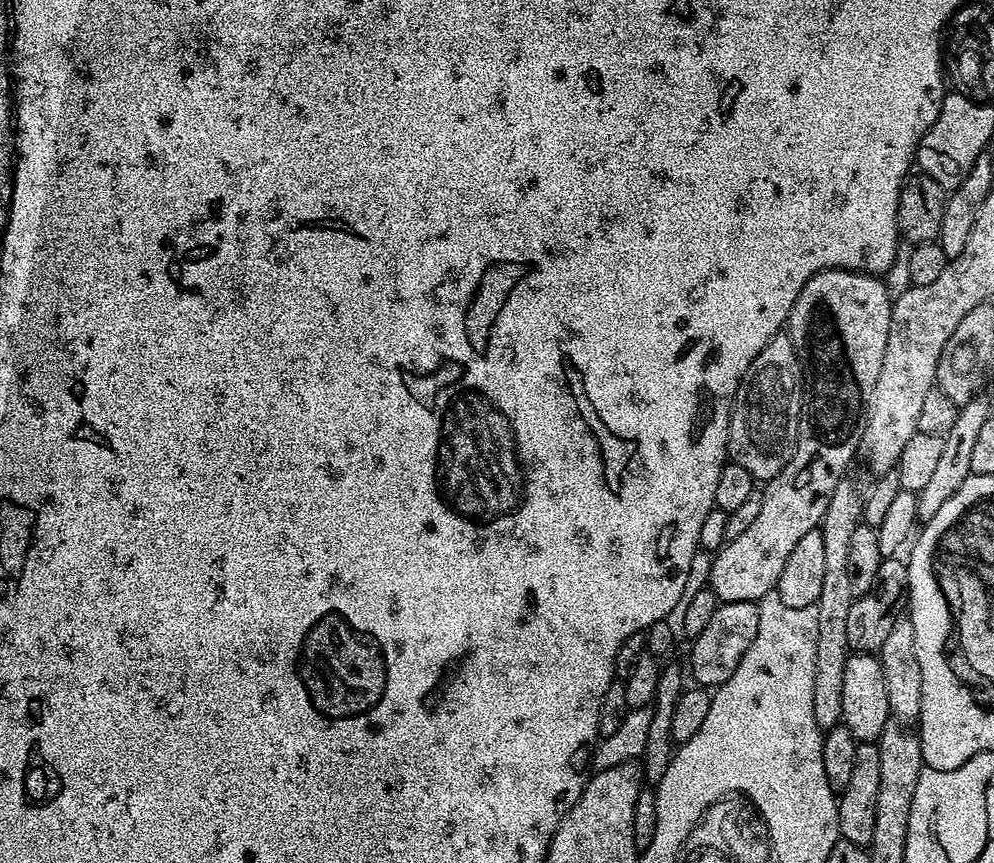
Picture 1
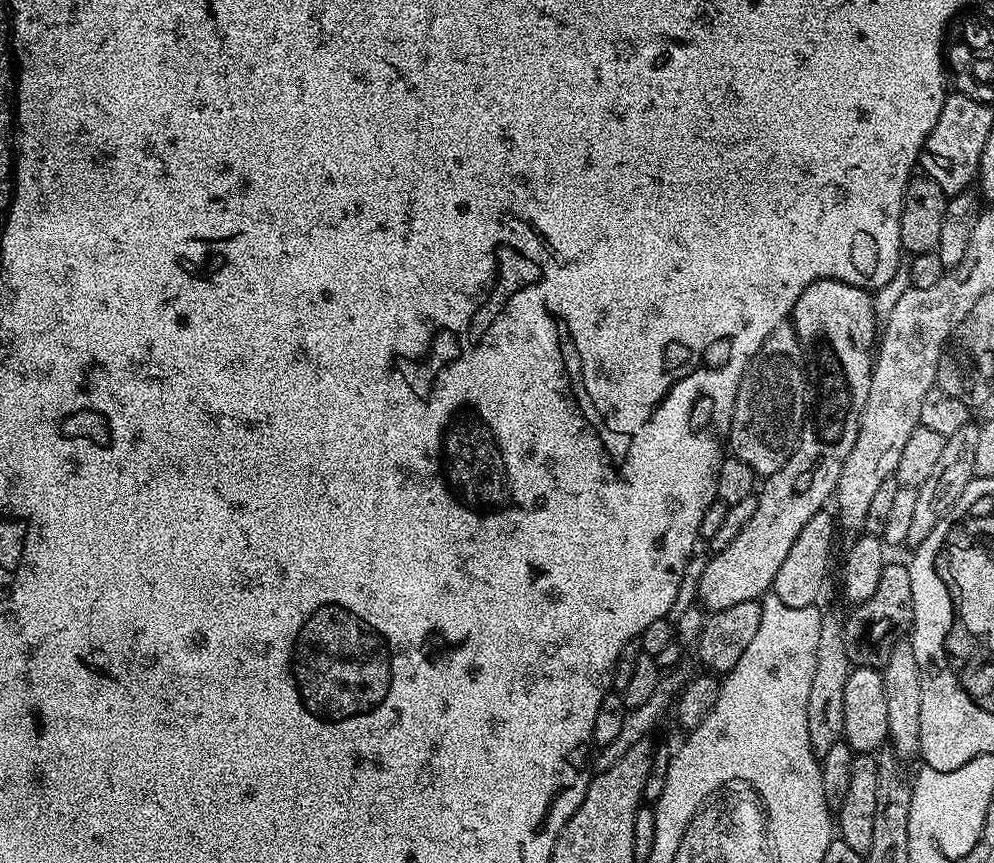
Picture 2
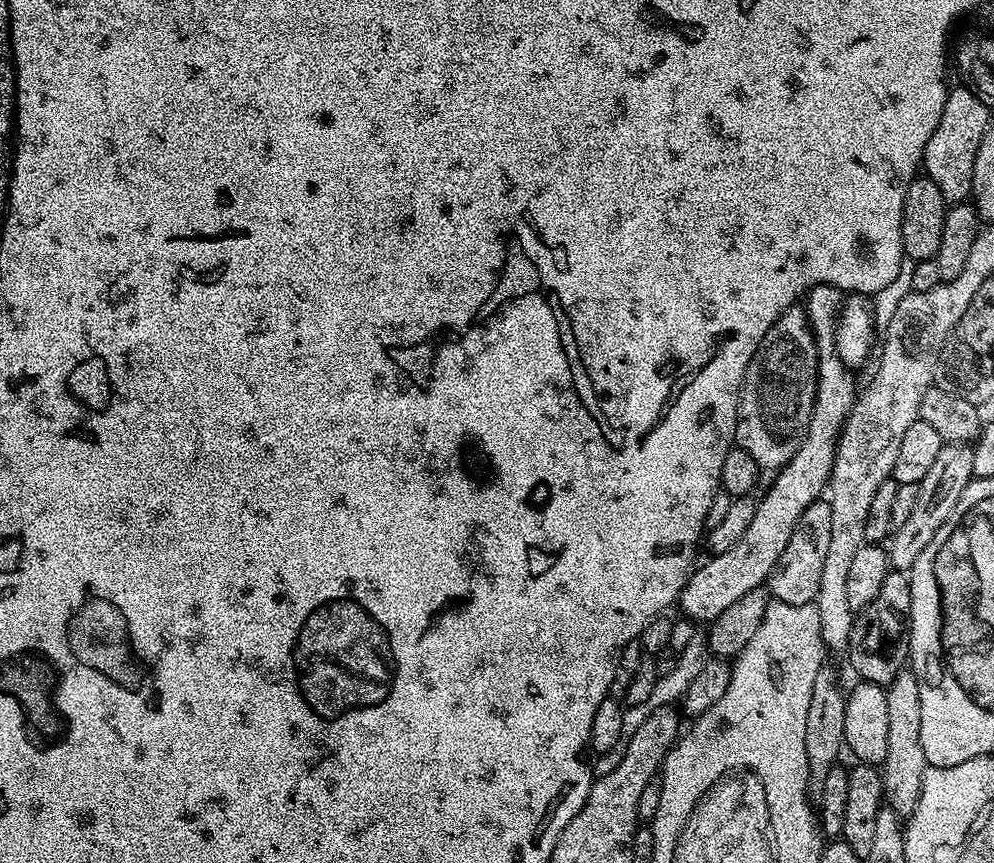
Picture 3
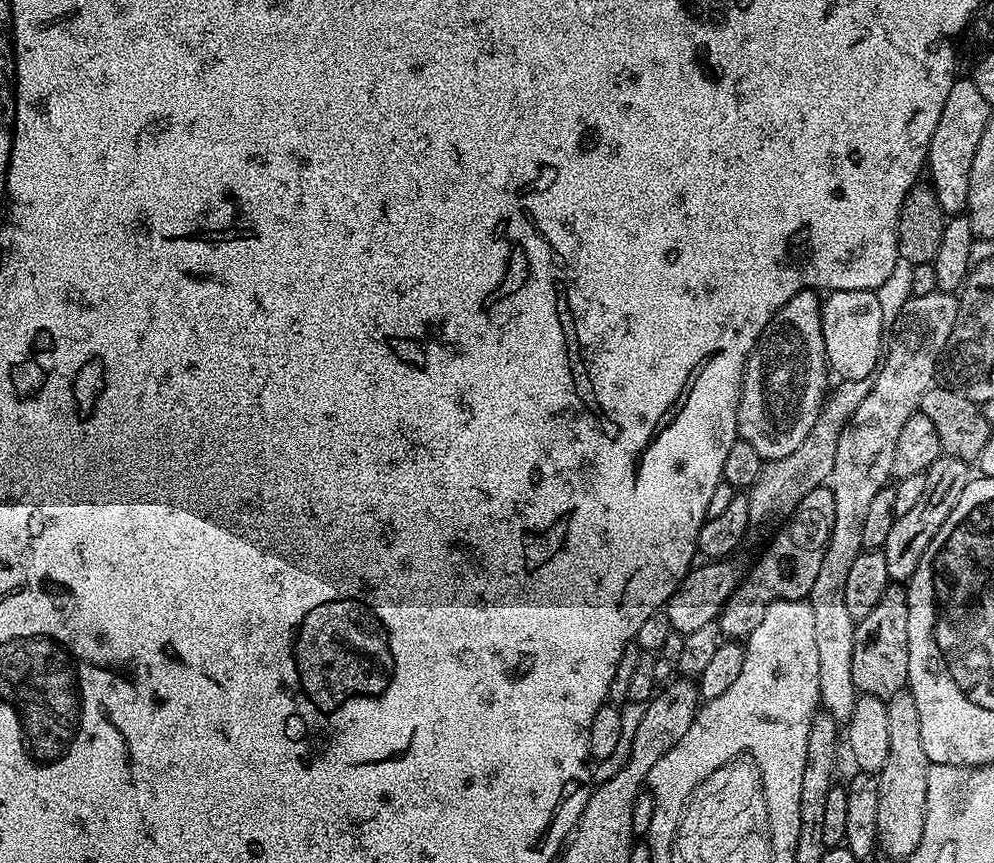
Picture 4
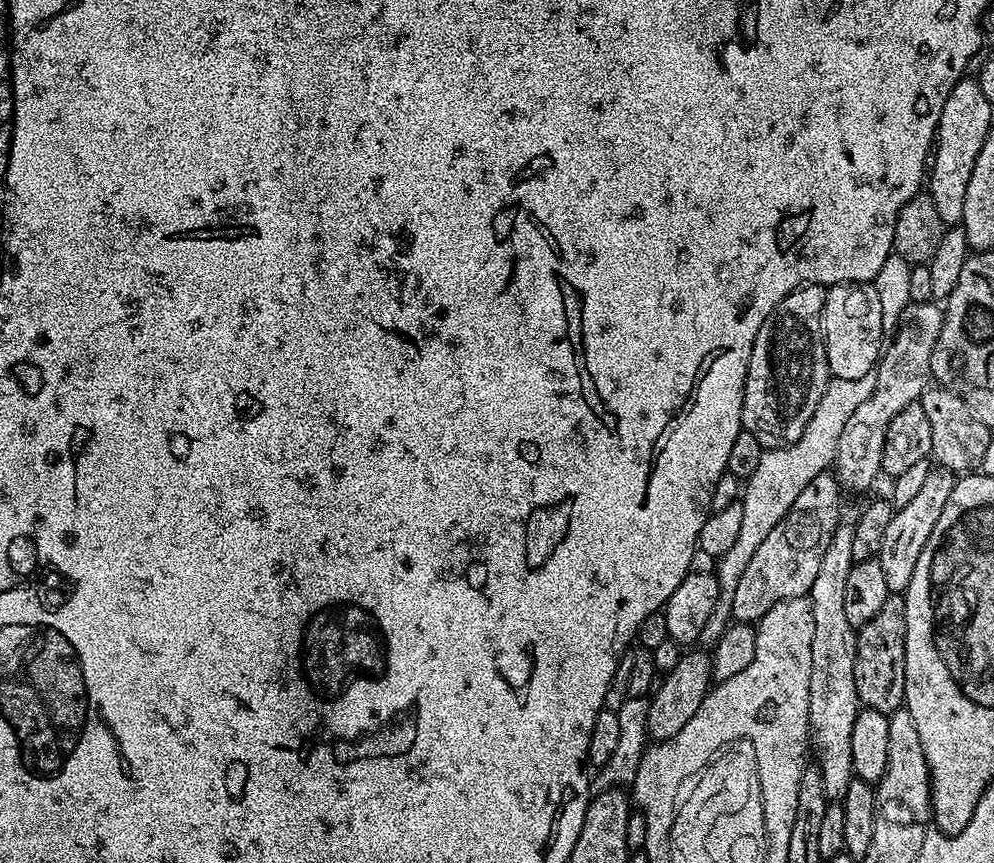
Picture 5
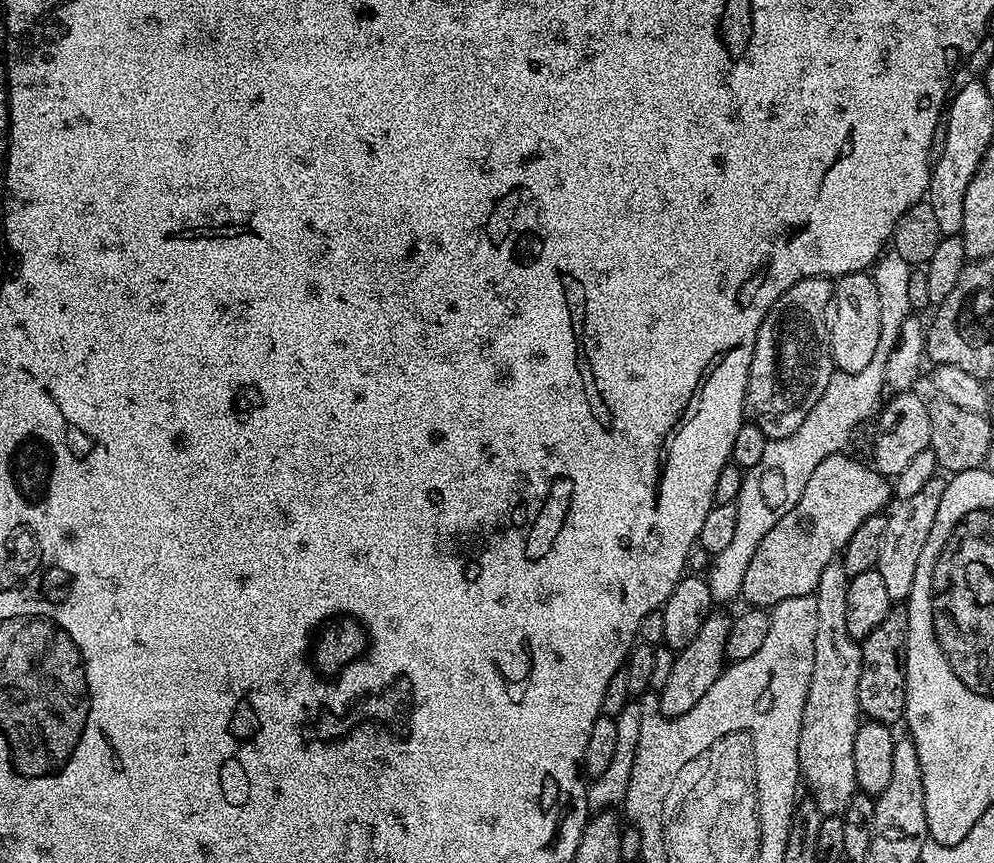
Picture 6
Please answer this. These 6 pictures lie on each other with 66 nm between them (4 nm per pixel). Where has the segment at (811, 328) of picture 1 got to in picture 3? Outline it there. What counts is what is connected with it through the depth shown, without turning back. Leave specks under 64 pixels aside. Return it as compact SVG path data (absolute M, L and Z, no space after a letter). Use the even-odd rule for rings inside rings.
M819 284L809 288L806 293L806 311L812 332L816 336L816 397L812 403L812 413L808 419L808 429L800 442L799 450L792 459L775 473L776 481L772 489L756 501L754 522L750 522L746 534L717 556L709 555L704 565L697 567L688 577L683 590L680 591L678 608L683 615L693 622L711 622L727 610L733 602L738 602L742 594L761 587L776 568L794 526L802 518L806 506L825 495L826 485L832 476L832 467L836 457L836 447L844 424L856 404L858 384L853 369L842 362L835 350L836 319L840 313L842 293L840 289L829 284Z

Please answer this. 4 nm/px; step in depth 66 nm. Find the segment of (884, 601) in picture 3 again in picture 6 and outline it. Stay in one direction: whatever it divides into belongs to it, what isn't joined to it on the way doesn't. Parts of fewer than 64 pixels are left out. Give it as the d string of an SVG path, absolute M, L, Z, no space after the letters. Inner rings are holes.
M894 606L870 630L865 640L859 641L860 645L860 673L858 674L858 706L861 713L868 720L876 720L879 724L889 726L899 725L904 718L904 707L906 706L906 654L908 653L908 610L904 606Z

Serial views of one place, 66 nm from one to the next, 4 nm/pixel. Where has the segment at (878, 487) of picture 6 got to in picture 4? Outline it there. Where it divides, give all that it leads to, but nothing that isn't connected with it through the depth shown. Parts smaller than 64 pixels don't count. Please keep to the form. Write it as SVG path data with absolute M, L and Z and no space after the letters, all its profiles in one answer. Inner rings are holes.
M821 486L810 490L801 500L795 501L796 513L781 526L776 532L776 537L769 544L761 556L760 561L752 570L741 579L730 598L724 603L724 609L720 612L720 630L724 638L732 642L747 641L749 634L762 622L762 614L774 602L779 600L803 600L808 597L814 586L814 577L818 575L818 566L822 566L822 558L826 554L826 546L830 538L830 530L834 522L834 494L831 487Z

